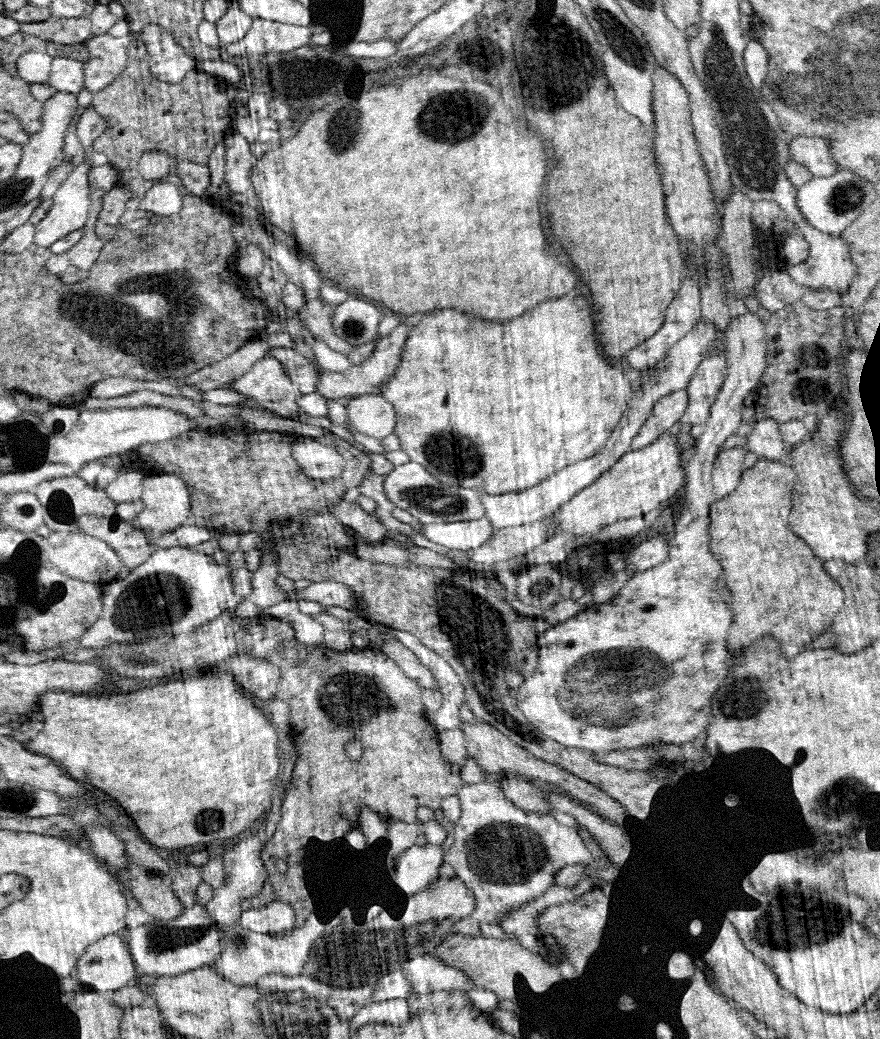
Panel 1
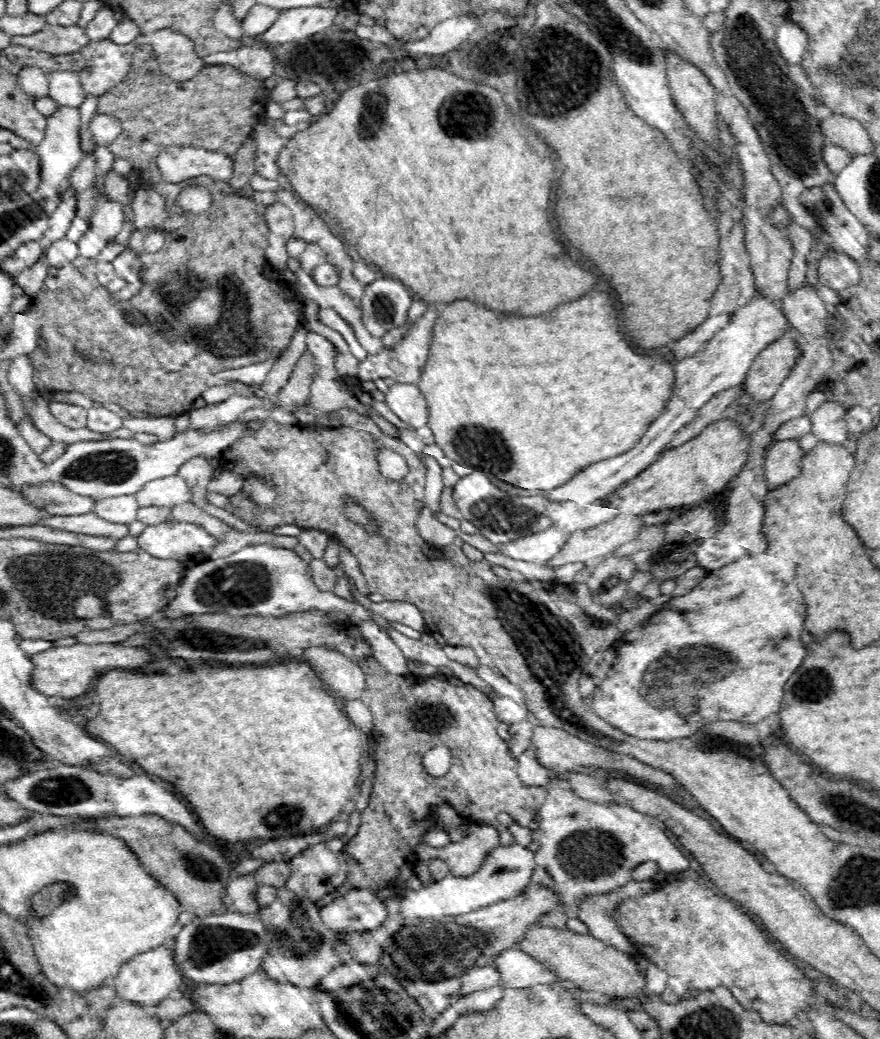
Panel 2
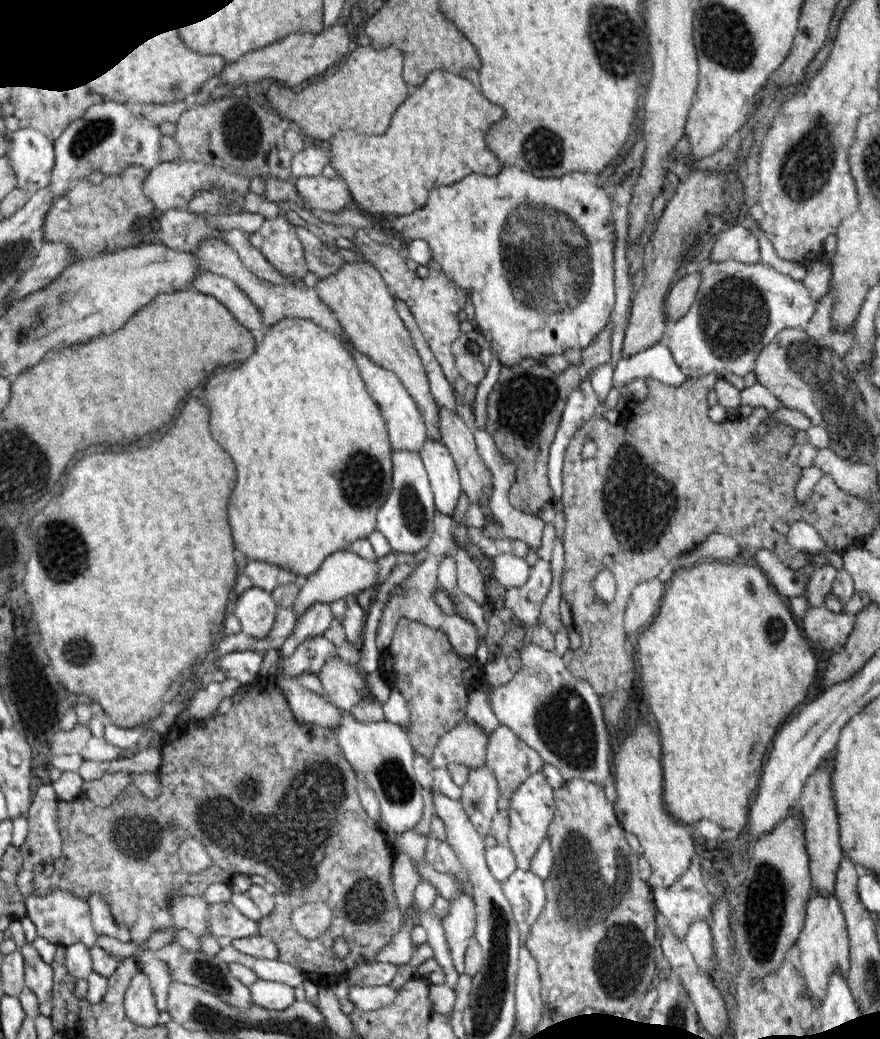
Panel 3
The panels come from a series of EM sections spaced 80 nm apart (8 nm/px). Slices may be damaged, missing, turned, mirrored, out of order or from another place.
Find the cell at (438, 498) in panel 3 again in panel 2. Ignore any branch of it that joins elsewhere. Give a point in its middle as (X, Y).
(539, 548)

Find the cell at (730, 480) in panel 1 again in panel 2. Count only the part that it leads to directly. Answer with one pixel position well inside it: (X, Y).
(784, 460)

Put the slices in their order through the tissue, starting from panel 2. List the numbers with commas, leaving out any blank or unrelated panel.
2, 1, 3

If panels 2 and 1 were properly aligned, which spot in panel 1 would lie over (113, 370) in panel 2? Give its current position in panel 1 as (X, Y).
(10, 350)

